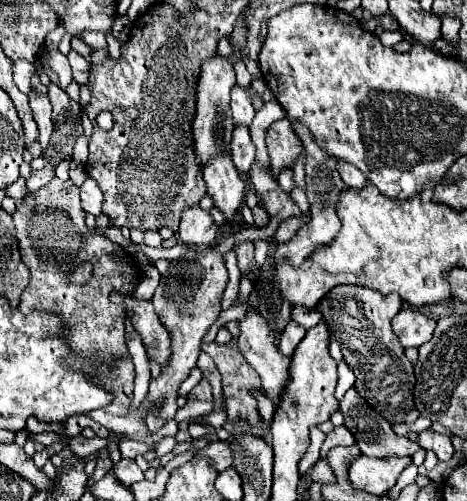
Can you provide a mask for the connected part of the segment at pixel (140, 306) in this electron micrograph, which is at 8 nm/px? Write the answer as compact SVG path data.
M111 294L113 302L123 302L127 310L133 310L133 326L139 332L147 356L157 362L161 368L169 364L171 358L171 342L169 330L163 328L161 320L157 318L153 304L145 300L135 300L131 294Z

